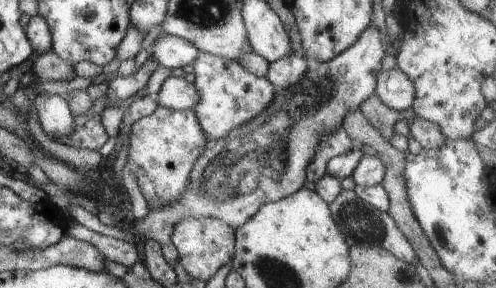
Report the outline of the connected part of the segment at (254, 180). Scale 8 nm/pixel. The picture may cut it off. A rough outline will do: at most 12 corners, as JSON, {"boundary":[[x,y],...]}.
{"boundary":[[368,26],[194,162],[129,225],[174,267],[186,218],[236,229],[300,190],[321,137],[375,92]]}

